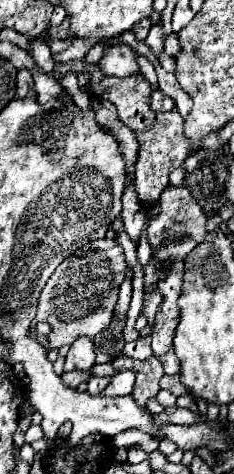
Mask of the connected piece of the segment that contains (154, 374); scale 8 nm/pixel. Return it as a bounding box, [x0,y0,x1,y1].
[113,356,165,406]

